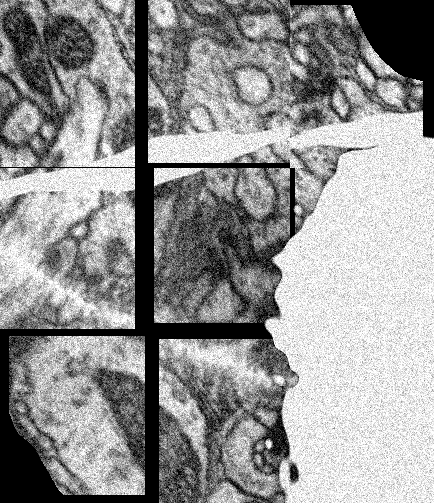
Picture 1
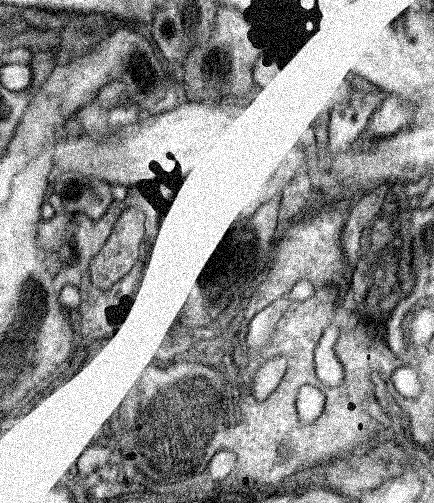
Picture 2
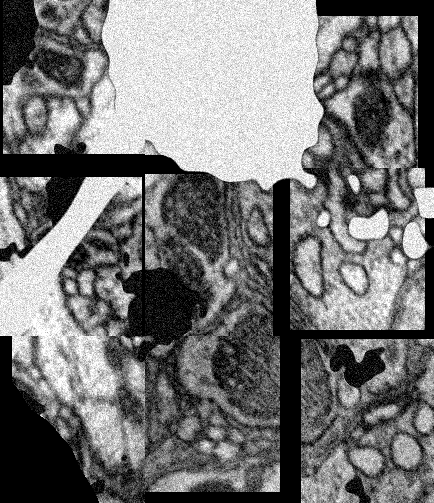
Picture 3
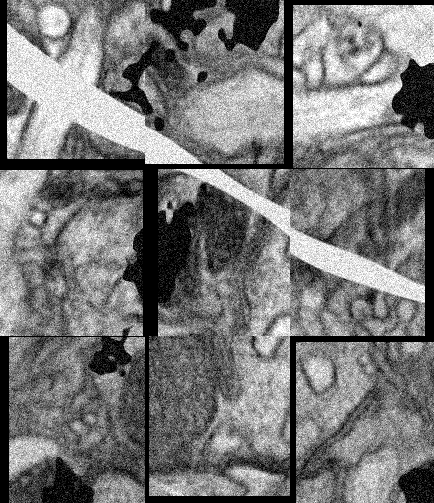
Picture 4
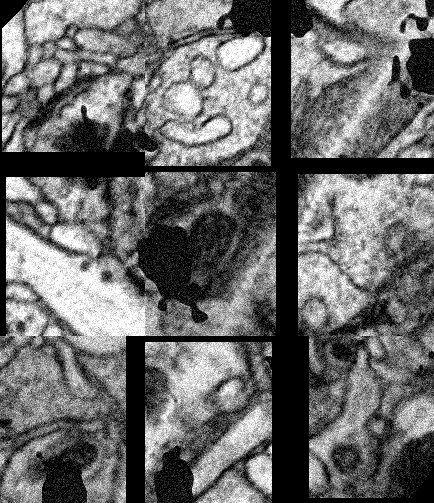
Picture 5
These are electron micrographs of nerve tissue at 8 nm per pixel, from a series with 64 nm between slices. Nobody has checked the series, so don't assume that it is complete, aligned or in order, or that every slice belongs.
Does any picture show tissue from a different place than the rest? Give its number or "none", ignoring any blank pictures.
none

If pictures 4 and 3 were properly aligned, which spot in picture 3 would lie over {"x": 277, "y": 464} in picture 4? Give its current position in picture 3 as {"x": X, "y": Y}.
{"x": 396, "y": 394}

